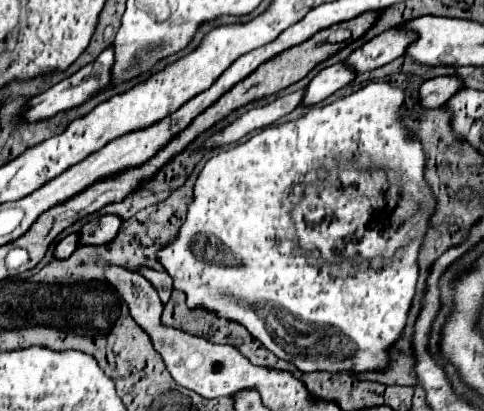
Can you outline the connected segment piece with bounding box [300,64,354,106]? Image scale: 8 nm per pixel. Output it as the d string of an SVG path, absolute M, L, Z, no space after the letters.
M334 64L324 70L320 70L310 84L304 88L304 98L300 106L314 106L322 100L326 100L330 94L334 94L338 88L346 86L348 82L354 80L354 72L344 64Z

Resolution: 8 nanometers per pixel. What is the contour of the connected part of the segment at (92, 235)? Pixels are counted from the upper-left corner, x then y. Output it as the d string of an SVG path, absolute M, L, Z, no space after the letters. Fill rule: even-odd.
M98 216L82 226L80 230L80 244L106 244L112 238L116 238L116 232L120 230L120 216Z

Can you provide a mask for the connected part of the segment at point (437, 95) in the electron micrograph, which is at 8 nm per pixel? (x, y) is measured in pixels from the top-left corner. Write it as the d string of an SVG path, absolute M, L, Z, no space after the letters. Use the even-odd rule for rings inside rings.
M438 76L438 78L424 80L418 88L418 104L422 108L440 108L460 88L462 82L452 76Z

